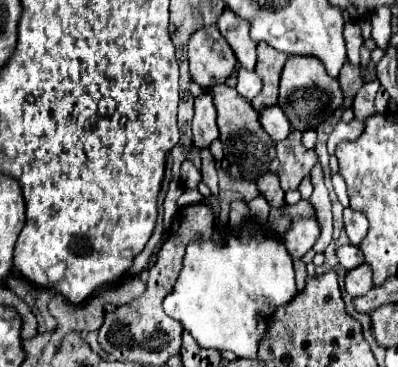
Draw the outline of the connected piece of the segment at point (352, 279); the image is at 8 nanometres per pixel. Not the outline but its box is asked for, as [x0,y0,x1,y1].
[346,264,372,298]

